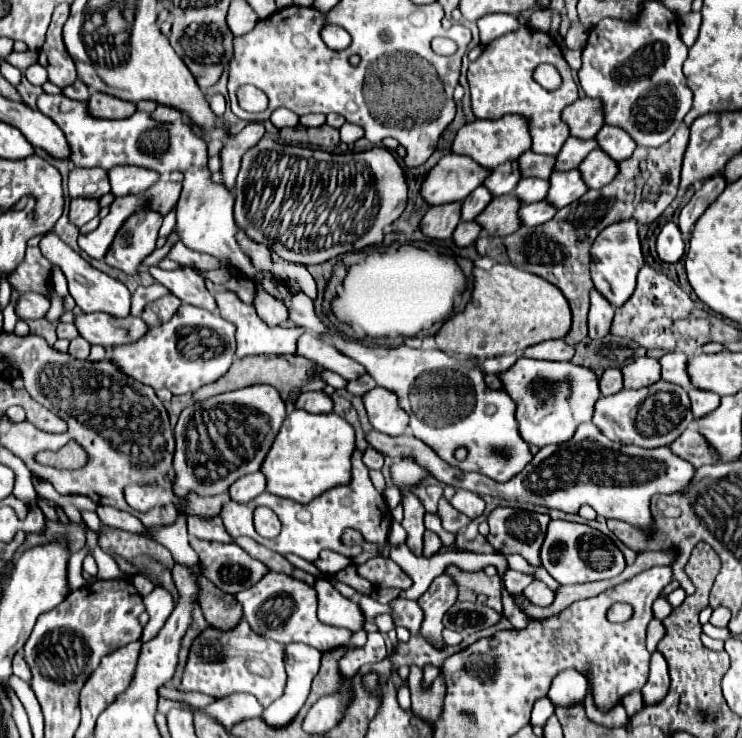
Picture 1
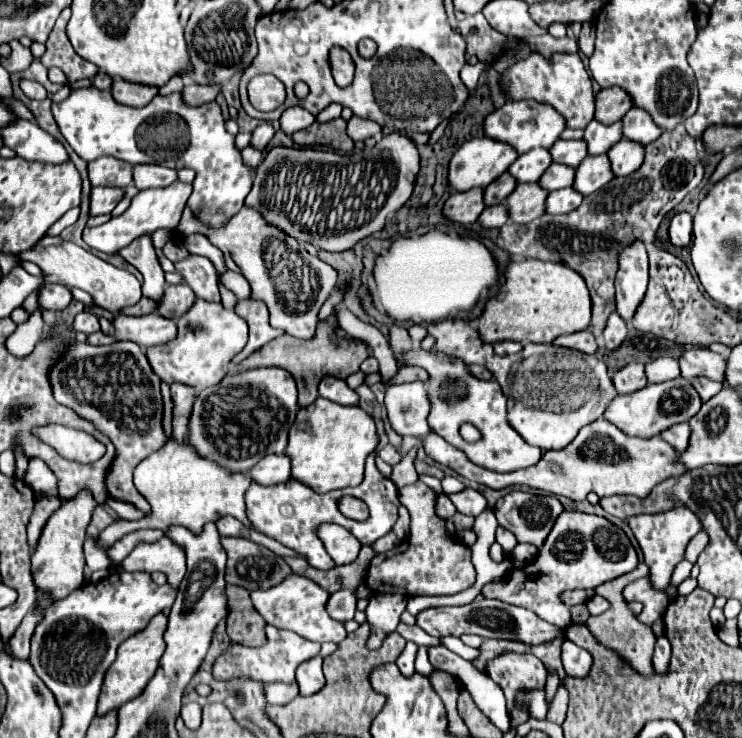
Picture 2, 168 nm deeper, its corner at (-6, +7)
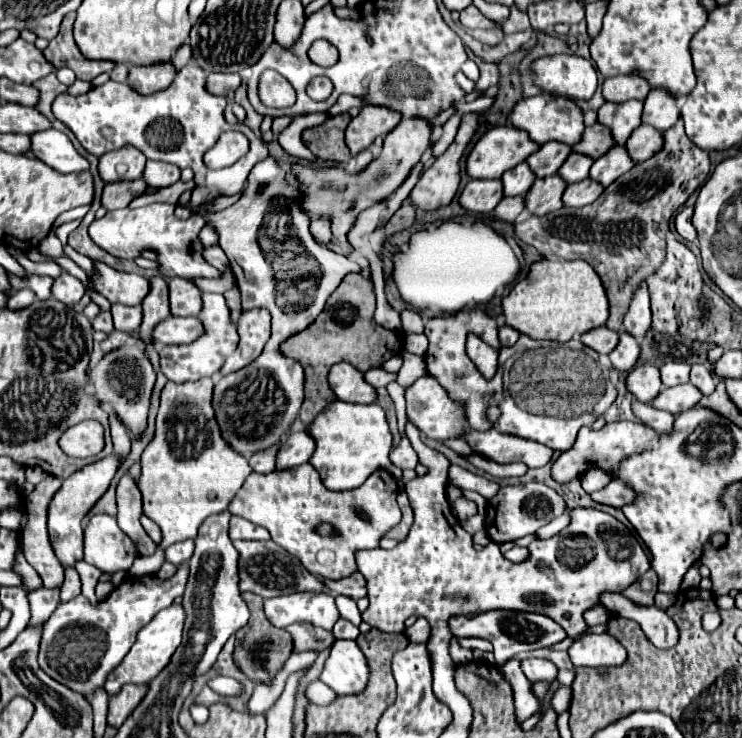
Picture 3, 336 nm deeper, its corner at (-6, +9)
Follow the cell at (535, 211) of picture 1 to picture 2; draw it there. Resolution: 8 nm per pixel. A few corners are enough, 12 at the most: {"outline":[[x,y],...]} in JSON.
{"outline":[[573,188],[555,190],[547,198],[549,214],[579,208],[583,196]]}

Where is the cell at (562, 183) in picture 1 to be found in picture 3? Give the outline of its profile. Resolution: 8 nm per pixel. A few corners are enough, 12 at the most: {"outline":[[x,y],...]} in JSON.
{"outline":[[625,146],[593,162],[589,178],[609,186],[633,164]]}

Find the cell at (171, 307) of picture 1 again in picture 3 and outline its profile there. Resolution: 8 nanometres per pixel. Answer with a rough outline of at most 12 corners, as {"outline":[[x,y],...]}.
{"outline":[[185,278],[169,280],[173,316],[197,316],[201,292]]}

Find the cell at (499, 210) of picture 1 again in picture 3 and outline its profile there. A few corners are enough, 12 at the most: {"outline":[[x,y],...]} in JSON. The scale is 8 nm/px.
{"outline":[[537,178],[525,194],[525,208],[543,216],[559,210],[567,182]]}

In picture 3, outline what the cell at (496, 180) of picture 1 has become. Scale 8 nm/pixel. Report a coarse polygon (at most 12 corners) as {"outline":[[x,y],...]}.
{"outline":[[547,142],[525,162],[537,178],[553,176],[571,146]]}

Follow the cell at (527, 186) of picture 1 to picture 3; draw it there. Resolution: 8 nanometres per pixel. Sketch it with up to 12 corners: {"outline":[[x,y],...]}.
{"outline":[[571,152],[559,176],[567,182],[579,182],[589,176],[593,160]]}

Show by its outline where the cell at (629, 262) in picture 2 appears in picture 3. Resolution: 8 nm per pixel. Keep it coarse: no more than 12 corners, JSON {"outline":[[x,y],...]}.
{"outline":[[647,282],[635,290],[623,328],[641,340],[651,324]]}

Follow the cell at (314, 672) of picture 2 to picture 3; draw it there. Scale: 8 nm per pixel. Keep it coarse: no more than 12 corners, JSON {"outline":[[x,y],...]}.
{"outline":[[335,640],[319,676],[337,694],[367,684],[355,640]]}

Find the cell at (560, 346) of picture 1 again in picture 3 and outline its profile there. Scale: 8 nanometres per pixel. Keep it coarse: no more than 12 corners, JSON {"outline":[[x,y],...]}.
{"outline":[[605,326],[581,334],[579,340],[599,354],[609,354],[619,332]]}

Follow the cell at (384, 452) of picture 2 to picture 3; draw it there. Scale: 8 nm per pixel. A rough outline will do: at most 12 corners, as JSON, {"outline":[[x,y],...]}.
{"outline":[[399,420],[399,444],[391,450],[397,468],[415,468],[417,454],[405,438],[405,422]]}

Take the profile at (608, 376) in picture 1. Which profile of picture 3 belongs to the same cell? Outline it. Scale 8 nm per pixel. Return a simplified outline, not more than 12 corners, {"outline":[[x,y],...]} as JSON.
{"outline":[[635,366],[625,384],[635,400],[651,402],[661,390],[659,370]]}

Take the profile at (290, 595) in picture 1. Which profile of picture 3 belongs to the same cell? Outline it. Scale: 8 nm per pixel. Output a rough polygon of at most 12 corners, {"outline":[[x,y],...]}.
{"outline":[[299,592],[265,600],[277,628],[307,622],[333,630],[339,620],[327,592]]}

